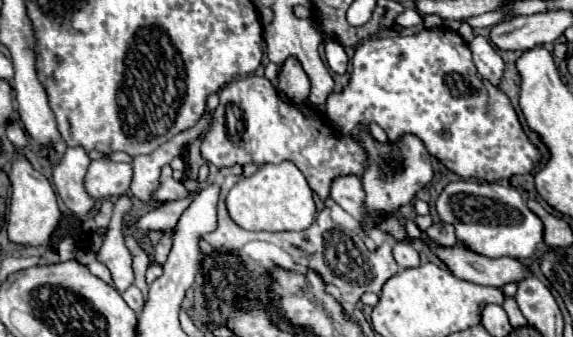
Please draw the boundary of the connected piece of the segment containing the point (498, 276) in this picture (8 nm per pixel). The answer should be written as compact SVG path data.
M432 244L436 256L450 268L450 272L456 278L482 284L482 286L494 286L502 288L510 282L518 284L524 280L524 276L530 276L530 268L514 258L486 258L470 252L468 248L456 244L454 248L440 248Z

